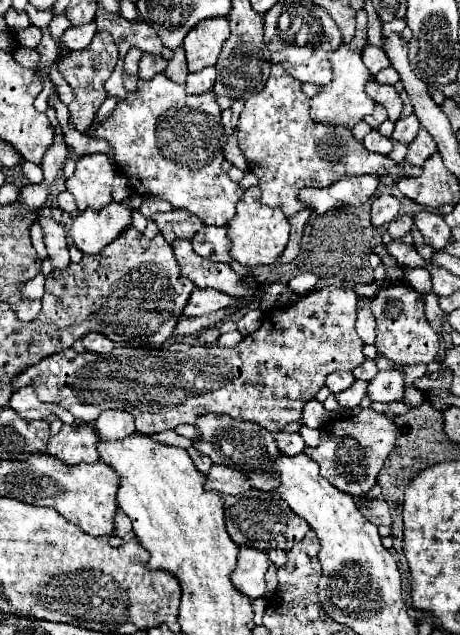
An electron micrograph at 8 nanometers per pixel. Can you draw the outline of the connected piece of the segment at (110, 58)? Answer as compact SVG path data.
M97 31L93 41L85 49L69 51L69 55L65 59L55 61L57 71L73 87L73 93L75 93L75 101L69 105L69 125L75 127L79 133L87 133L87 129L91 127L101 103L107 99L107 91L103 85L109 79L117 59L119 59L119 51L113 43L111 35L107 35L107 31Z

